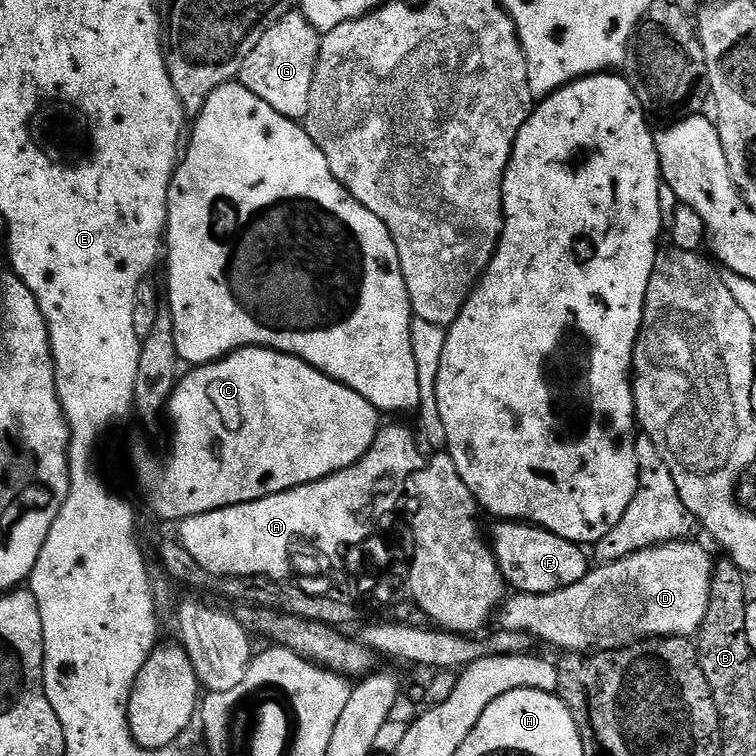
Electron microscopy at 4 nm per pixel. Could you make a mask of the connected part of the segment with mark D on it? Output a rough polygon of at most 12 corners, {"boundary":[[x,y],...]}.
{"boundary":[[692,538],[521,592],[499,627],[568,654],[692,638],[714,556]]}

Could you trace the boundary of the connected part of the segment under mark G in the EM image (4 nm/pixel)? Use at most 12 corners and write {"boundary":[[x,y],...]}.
{"boundary":[[288,12],[239,83],[297,122],[310,110],[321,33]]}

